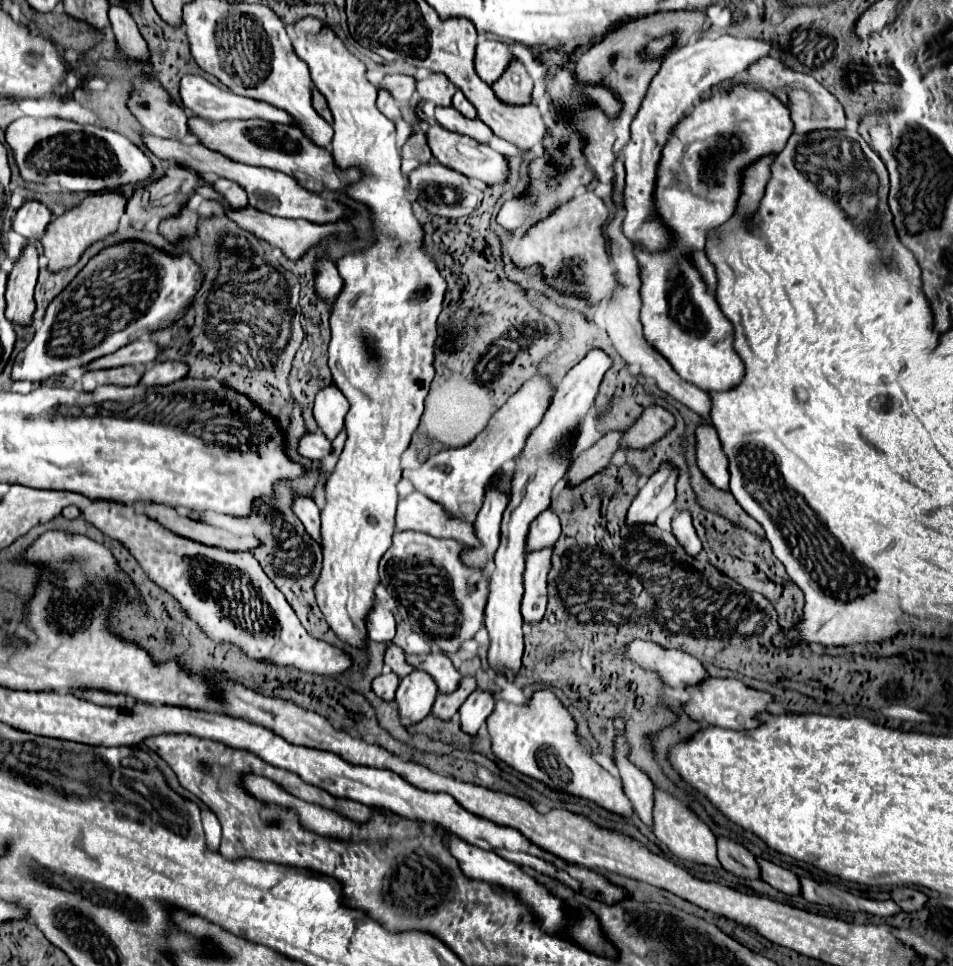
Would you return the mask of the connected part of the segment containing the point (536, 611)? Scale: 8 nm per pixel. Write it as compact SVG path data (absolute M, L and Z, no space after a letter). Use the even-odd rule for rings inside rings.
M542 548L526 556L522 598L522 616L526 624L534 624L544 616L548 568L552 568L552 548Z

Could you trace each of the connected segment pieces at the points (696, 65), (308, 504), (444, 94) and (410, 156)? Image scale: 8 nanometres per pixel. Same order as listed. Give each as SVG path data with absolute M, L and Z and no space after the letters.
M720 36L716 40L692 38L688 44L674 48L662 62L658 74L652 78L648 92L642 100L640 110L632 120L632 138L624 148L624 168L626 168L626 188L624 188L624 232L630 240L642 242L650 252L662 250L670 244L668 228L656 220L654 208L654 186L658 160L662 148L670 138L670 130L684 116L704 92L712 90L720 82L744 74L756 60L770 56L770 44L766 40L736 40L734 36Z
M298 496L294 500L292 508L294 508L296 516L300 518L300 522L304 524L308 536L312 540L316 540L318 544L322 544L322 540L320 540L320 508L310 498L304 498L304 496Z
M432 74L424 80L420 80L416 84L416 90L424 102L434 102L436 106L450 106L452 96L456 92L456 88L450 84L450 80L446 80L442 74Z
M422 126L414 136L410 136L410 140L404 144L402 148L402 158L404 160L414 160L414 162L436 162L436 158L432 156L428 144L426 144L426 136L424 136L424 128Z

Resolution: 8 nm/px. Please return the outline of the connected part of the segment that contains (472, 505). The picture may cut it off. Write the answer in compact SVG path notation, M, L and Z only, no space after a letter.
M534 376L524 386L508 398L508 402L496 412L496 416L490 418L488 426L466 446L452 448L438 452L436 456L430 456L420 470L404 472L408 480L414 484L414 488L422 494L426 494L430 500L442 504L446 512L460 516L468 522L474 522L480 510L480 504L484 500L484 488L492 476L492 472L510 466L510 462L522 452L524 442L528 438L528 432L532 432L554 394L554 388L548 384L544 376Z

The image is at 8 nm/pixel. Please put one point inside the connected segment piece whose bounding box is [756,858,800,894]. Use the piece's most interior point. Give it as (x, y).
(780, 878)

